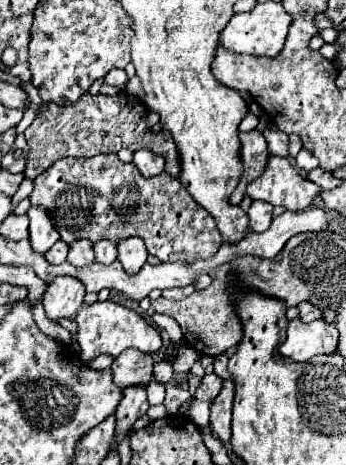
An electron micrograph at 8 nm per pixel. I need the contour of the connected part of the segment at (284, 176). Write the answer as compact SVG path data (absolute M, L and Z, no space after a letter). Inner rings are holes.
M269 156L263 174L247 186L247 196L251 200L263 200L291 212L307 208L315 194L319 194L317 186L301 178L291 162L281 156Z

